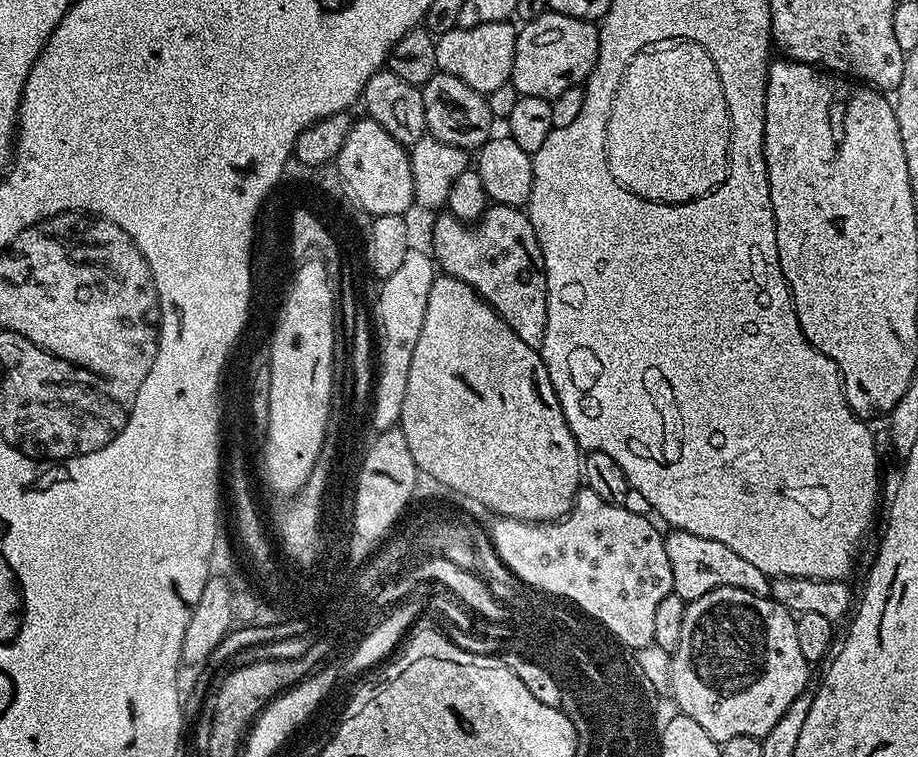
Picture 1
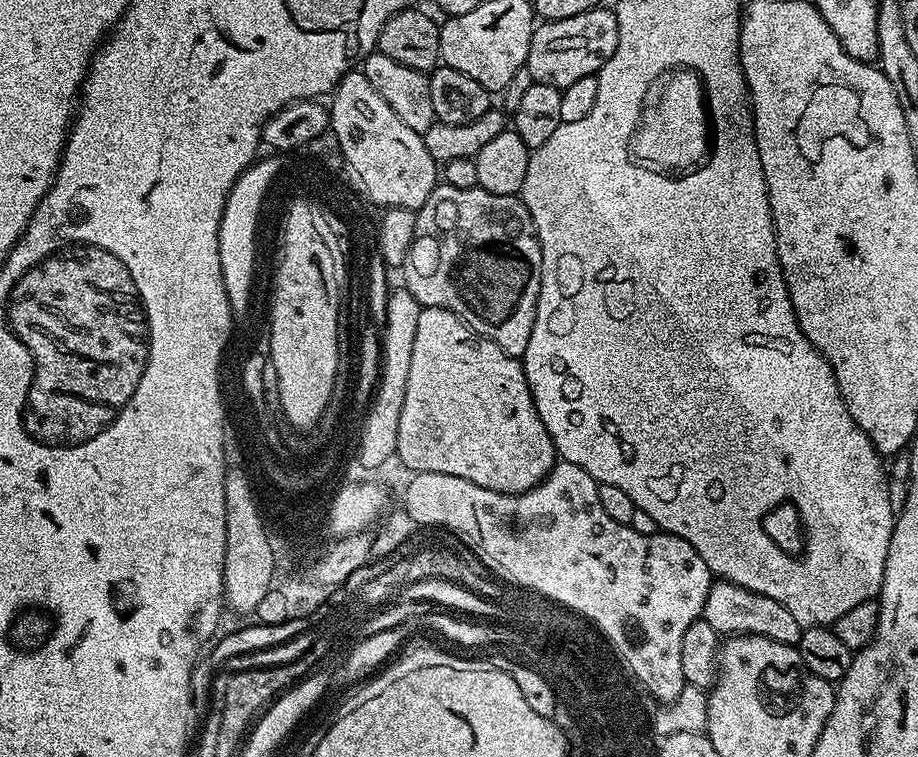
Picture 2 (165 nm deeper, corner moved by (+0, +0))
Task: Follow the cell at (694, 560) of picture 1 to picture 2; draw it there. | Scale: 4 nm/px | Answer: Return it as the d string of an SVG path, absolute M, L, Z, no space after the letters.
M723 578L717 579L706 598L703 620L710 622L714 630L721 634L733 636L761 636L774 642L799 645L802 626L794 614L786 606L774 602L774 598L766 598L764 592L746 590L741 584L732 584Z

